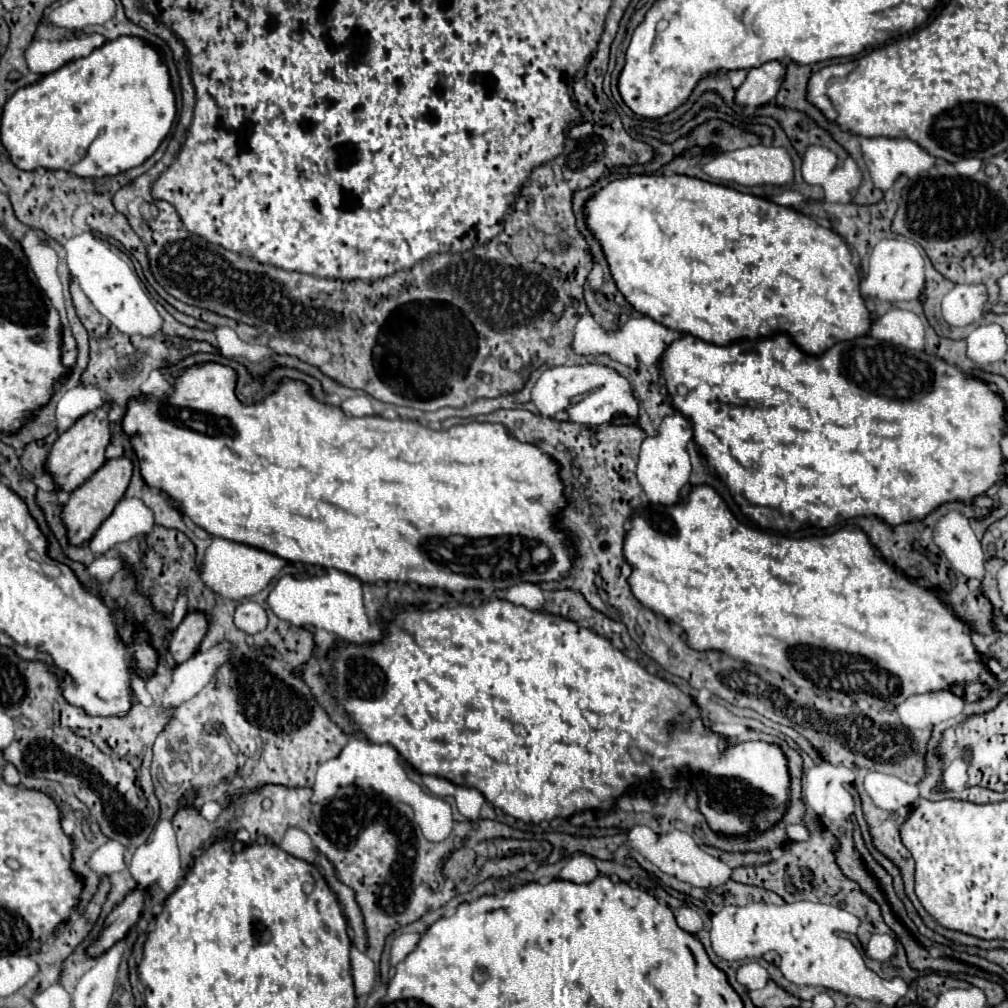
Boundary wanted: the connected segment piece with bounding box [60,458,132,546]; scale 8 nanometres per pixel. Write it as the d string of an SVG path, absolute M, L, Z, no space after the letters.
M128 458L108 460L92 478L88 478L80 488L76 488L70 494L70 500L64 504L62 514L60 514L62 524L68 530L68 544L80 546L80 544L90 542L90 538L100 528L104 518L108 518L108 514L112 514L114 506L124 496L130 476L132 476L132 462Z

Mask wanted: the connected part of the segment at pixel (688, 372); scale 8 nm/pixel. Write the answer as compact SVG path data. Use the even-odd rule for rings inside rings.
M776 332L772 336L760 336L756 340L742 338L726 346L716 346L692 334L682 334L662 352L660 368L666 380L668 394L672 398L672 406L676 412L680 412L682 416L690 420L694 442L698 442L698 446L702 448L708 466L712 466L716 474L720 476L720 480L728 486L742 514L762 528L774 528L774 530L784 530L784 532L786 530L794 532L808 524L816 528L828 528L842 520L850 520L856 516L868 516L868 514L876 514L880 520L892 526L898 526L900 522L924 518L926 514L930 514L934 508L938 508L944 502L954 502L954 500L968 502L980 496L992 484L998 484L1004 480L1004 476L1000 476L1000 470L1004 468L1004 456L1000 452L1000 438L1004 436L1002 428L1006 426L1006 418L1004 418L1006 412L1004 412L1002 398L996 392L992 392L984 382L966 380L962 370L944 362L942 358L928 356L926 352L916 352L904 346L894 346L888 342L880 342L876 338L860 336L854 340L836 342L832 348L828 348L820 356L810 356L802 352L792 342L792 338L784 332ZM678 384L688 388L686 396L680 396L676 392Z

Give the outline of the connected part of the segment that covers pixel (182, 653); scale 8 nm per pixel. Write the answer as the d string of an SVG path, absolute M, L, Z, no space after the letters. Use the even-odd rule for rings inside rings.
M196 612L186 614L180 626L172 632L172 638L168 644L168 652L174 656L176 664L182 664L198 650L206 630L208 630L208 622L204 614L196 614Z

